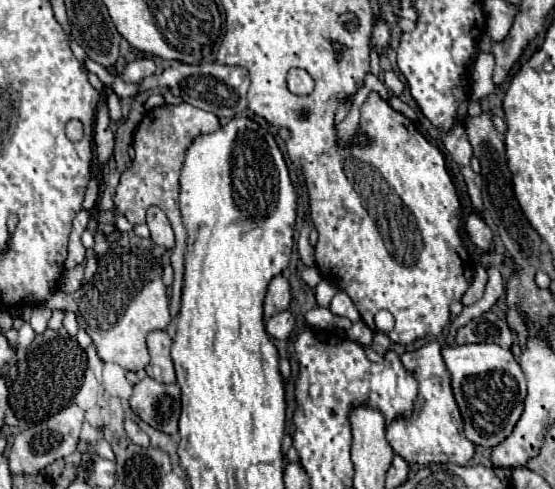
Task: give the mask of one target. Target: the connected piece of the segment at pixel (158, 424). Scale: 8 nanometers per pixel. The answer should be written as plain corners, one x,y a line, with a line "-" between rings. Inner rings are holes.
146,376
134,386
130,406
152,428
158,428
166,434
178,432
178,416
180,416
178,384
162,384

